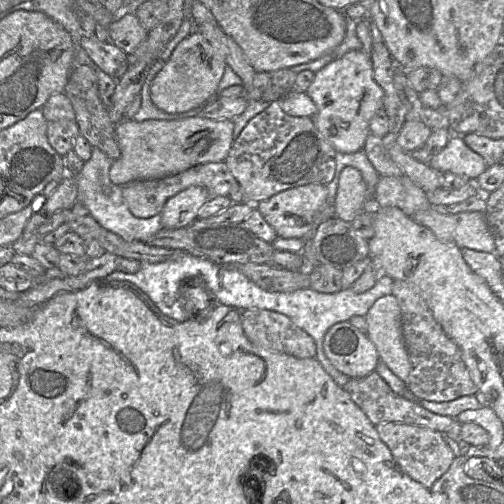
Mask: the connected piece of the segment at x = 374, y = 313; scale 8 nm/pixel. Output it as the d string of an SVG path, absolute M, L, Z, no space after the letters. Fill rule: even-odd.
M390 294L377 299L365 318L368 324L367 336L375 345L379 359L402 381L407 381L411 364L396 297Z

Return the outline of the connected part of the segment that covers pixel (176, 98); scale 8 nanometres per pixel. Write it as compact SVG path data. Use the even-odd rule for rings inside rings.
M194 31L174 49L165 66L151 83L153 104L168 114L179 114L199 107L217 90L227 64L210 42Z

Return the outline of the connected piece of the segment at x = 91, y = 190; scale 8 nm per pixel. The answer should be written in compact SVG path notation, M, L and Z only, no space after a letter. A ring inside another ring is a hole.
M93 147L91 158L84 163L83 169L75 177L77 184L77 201L81 202L90 212L91 216L106 230L111 231L125 241L143 241L153 237L163 229L160 214L151 218L137 218L128 209L120 185L114 184L109 176L109 169L113 161L99 148ZM95 163L102 171L96 171Z

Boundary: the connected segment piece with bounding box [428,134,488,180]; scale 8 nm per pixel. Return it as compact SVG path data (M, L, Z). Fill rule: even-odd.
M453 134L447 145L432 156L428 164L441 173L451 172L475 180L488 166L481 155L467 146L463 136Z

